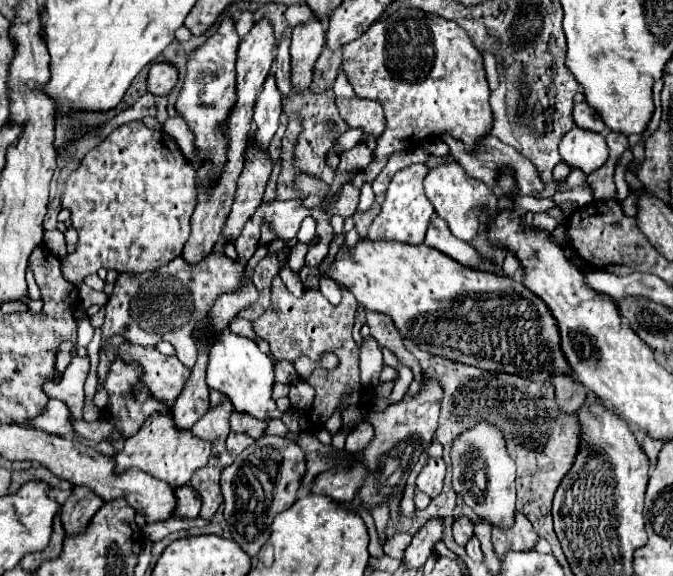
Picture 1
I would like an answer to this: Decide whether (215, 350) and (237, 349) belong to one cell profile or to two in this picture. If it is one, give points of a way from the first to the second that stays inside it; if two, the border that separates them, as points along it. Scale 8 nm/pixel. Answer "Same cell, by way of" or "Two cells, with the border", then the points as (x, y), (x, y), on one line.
Same cell, by way of (232, 354)

